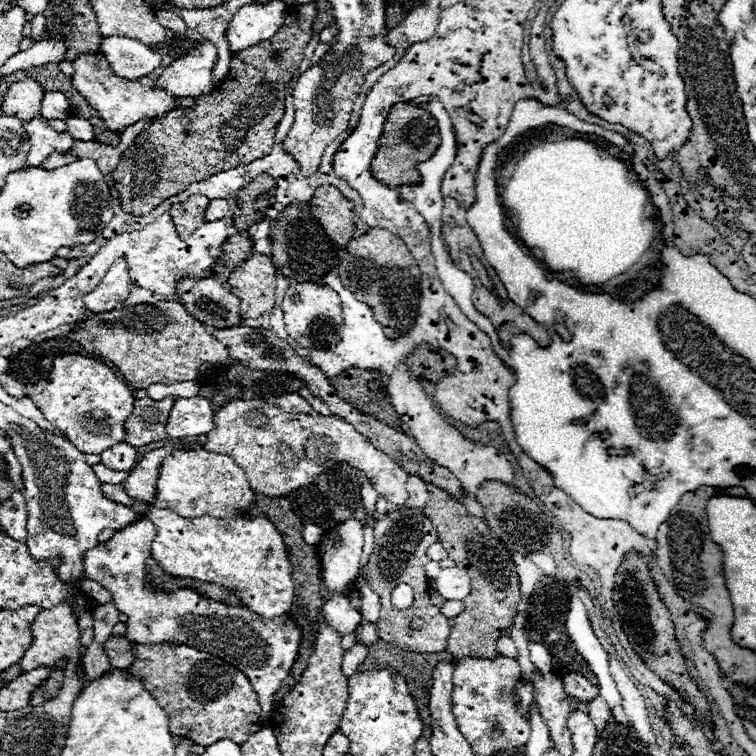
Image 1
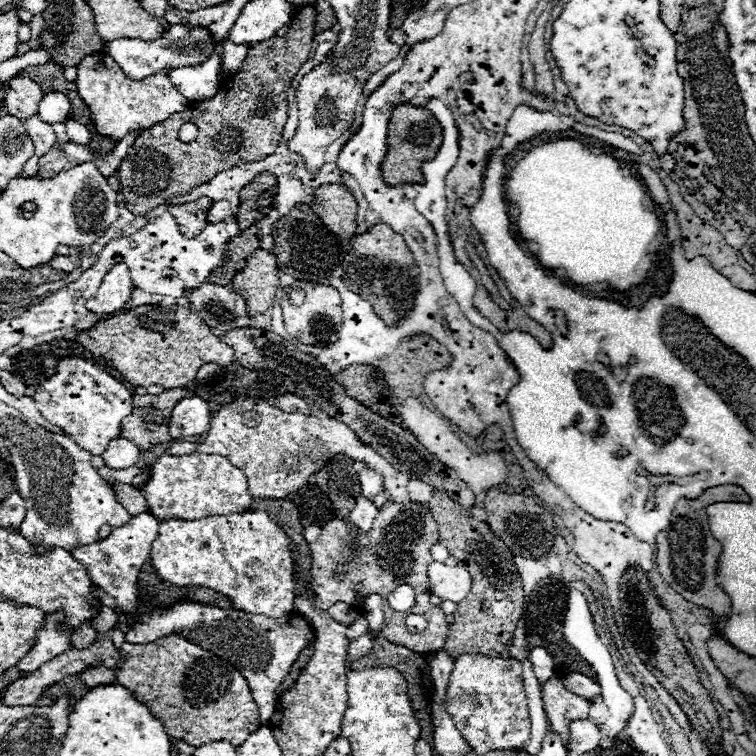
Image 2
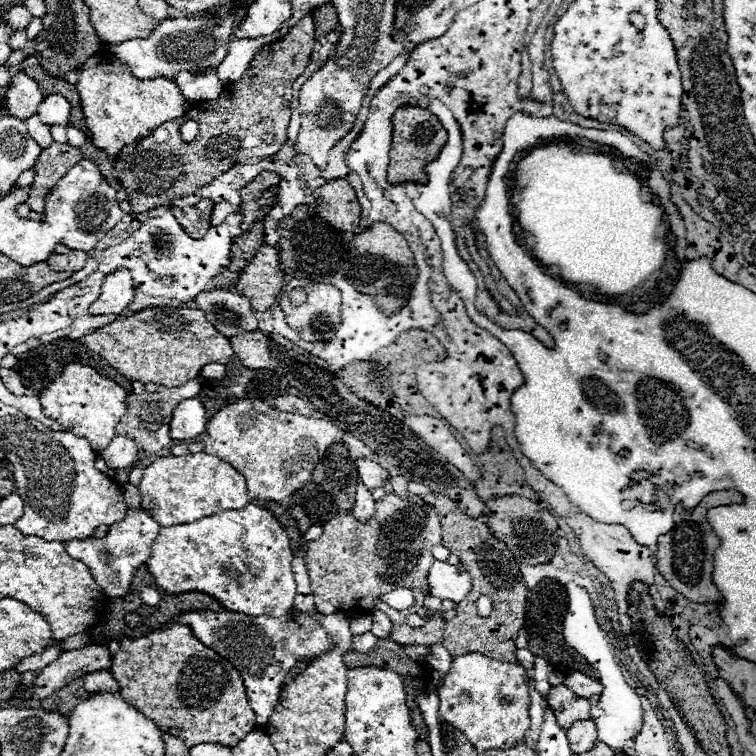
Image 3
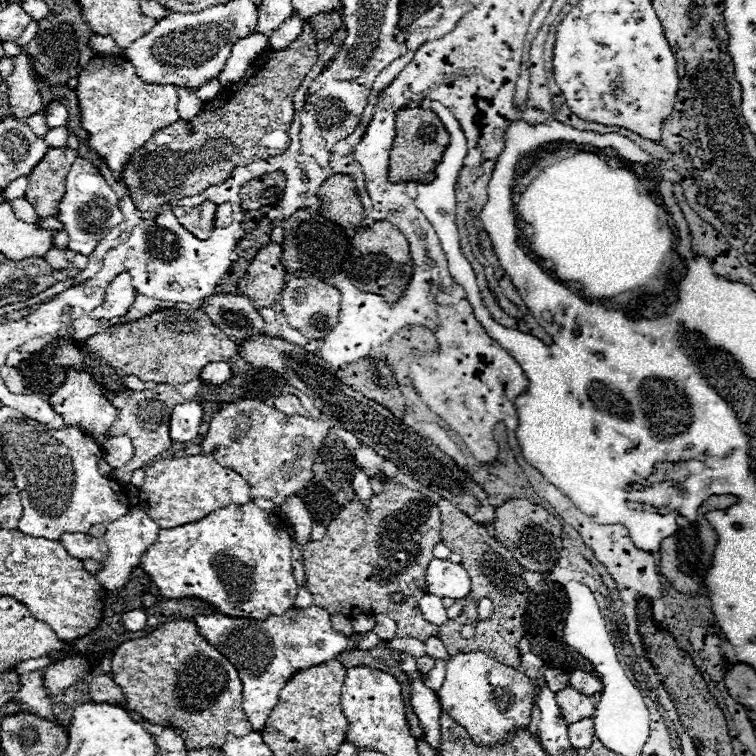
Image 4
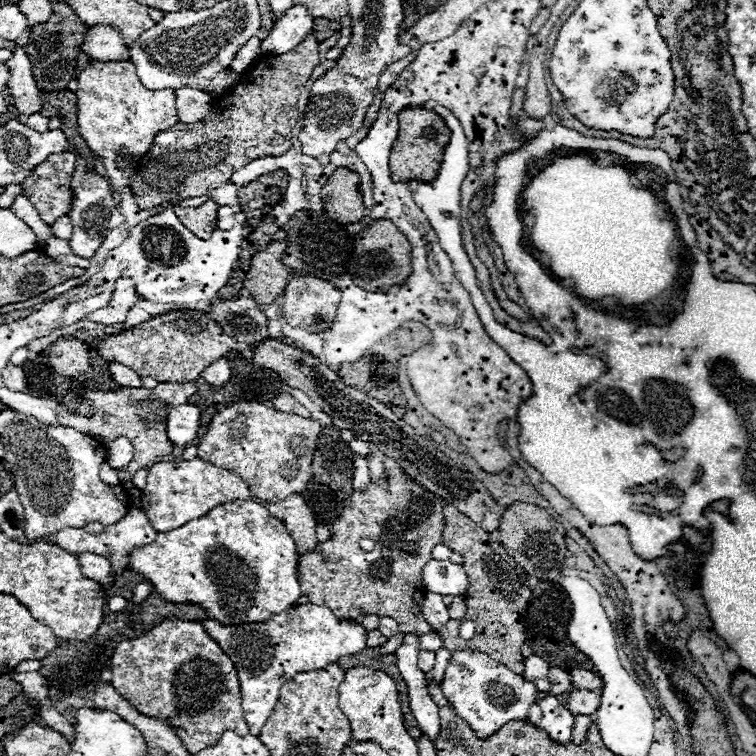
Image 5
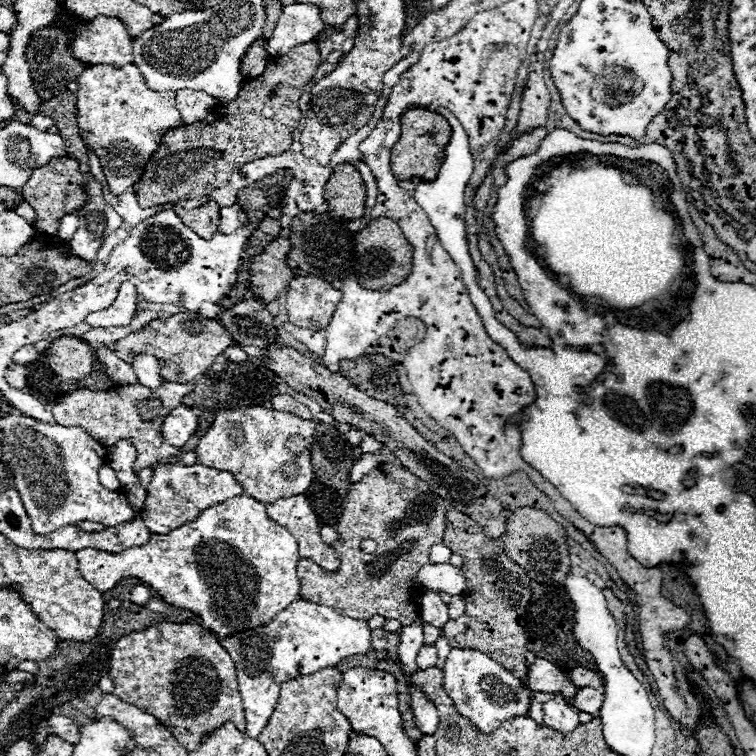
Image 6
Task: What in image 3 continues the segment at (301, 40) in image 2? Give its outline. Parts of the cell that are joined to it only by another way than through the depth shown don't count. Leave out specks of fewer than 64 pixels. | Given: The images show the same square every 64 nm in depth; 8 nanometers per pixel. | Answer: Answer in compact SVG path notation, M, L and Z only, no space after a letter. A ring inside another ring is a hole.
M306 14L286 34L284 40L274 40L270 44L264 44L254 54L254 58L250 60L242 78L226 84L222 88L218 100L196 102L190 112L160 124L158 128L154 128L150 132L150 136L142 138L136 146L132 146L122 158L124 166L120 168L120 176L118 176L122 188L126 190L126 196L128 196L132 210L134 212L148 212L156 206L166 204L168 200L190 196L198 188L206 186L208 182L212 182L214 178L224 174L224 170L230 170L232 166L236 166L240 162L258 162L260 158L268 158L268 156L276 154L280 150L280 146L288 140L286 128L288 128L288 122L290 122L292 84L304 72L306 64L310 62L314 42L316 42L316 38L314 38L314 18L312 18L312 14ZM186 120L196 120L200 124L200 134L196 136L194 142L184 142L180 138L180 124L184 124Z

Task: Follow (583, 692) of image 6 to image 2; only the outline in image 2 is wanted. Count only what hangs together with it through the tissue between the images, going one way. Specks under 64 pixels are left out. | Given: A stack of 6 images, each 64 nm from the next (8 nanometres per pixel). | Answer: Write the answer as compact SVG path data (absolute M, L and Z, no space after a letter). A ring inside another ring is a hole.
M548 678L542 684L542 706L552 730L562 738L562 744L568 748L570 734L568 724L578 718L588 718L590 700L584 700L572 692L568 692L560 678Z

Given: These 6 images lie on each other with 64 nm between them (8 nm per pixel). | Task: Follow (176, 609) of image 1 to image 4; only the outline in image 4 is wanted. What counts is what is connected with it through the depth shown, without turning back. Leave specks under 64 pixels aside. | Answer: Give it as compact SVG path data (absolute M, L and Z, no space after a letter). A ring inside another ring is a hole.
M130 508L128 514L124 514L120 520L108 524L108 530L104 536L94 538L90 534L64 534L60 538L62 546L68 550L68 554L72 554L74 558L80 560L96 560L100 562L102 568L102 576L100 576L100 586L104 586L108 592L118 592L126 586L126 582L130 580L132 570L140 564L140 558L146 554L148 546L156 540L158 536L158 524L140 508ZM318 606L290 608L282 616L268 616L266 620L256 618L232 618L224 614L194 616L198 632L210 642L220 654L224 654L238 670L244 686L244 710L254 730L262 730L268 714L278 702L278 694L288 678L310 666L326 662L344 650L356 648L358 634L350 638L334 632L330 626L330 614Z

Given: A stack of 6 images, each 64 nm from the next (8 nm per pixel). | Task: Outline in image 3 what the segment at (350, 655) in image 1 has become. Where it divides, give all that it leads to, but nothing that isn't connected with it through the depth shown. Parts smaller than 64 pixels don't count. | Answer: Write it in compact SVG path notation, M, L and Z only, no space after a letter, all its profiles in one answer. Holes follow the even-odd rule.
M372 632L362 634L362 636L354 636L352 638L352 650L358 650L358 652L366 654L368 650L372 650L372 646L376 646L376 642L378 642L378 638Z

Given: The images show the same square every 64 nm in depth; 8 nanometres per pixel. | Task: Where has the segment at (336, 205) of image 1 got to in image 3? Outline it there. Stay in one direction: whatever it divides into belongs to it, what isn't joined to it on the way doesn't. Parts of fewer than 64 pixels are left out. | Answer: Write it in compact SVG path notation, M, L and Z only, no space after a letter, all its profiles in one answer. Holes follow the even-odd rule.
M332 180L316 192L316 214L340 232L356 232L360 224L360 204L354 188L346 180Z

